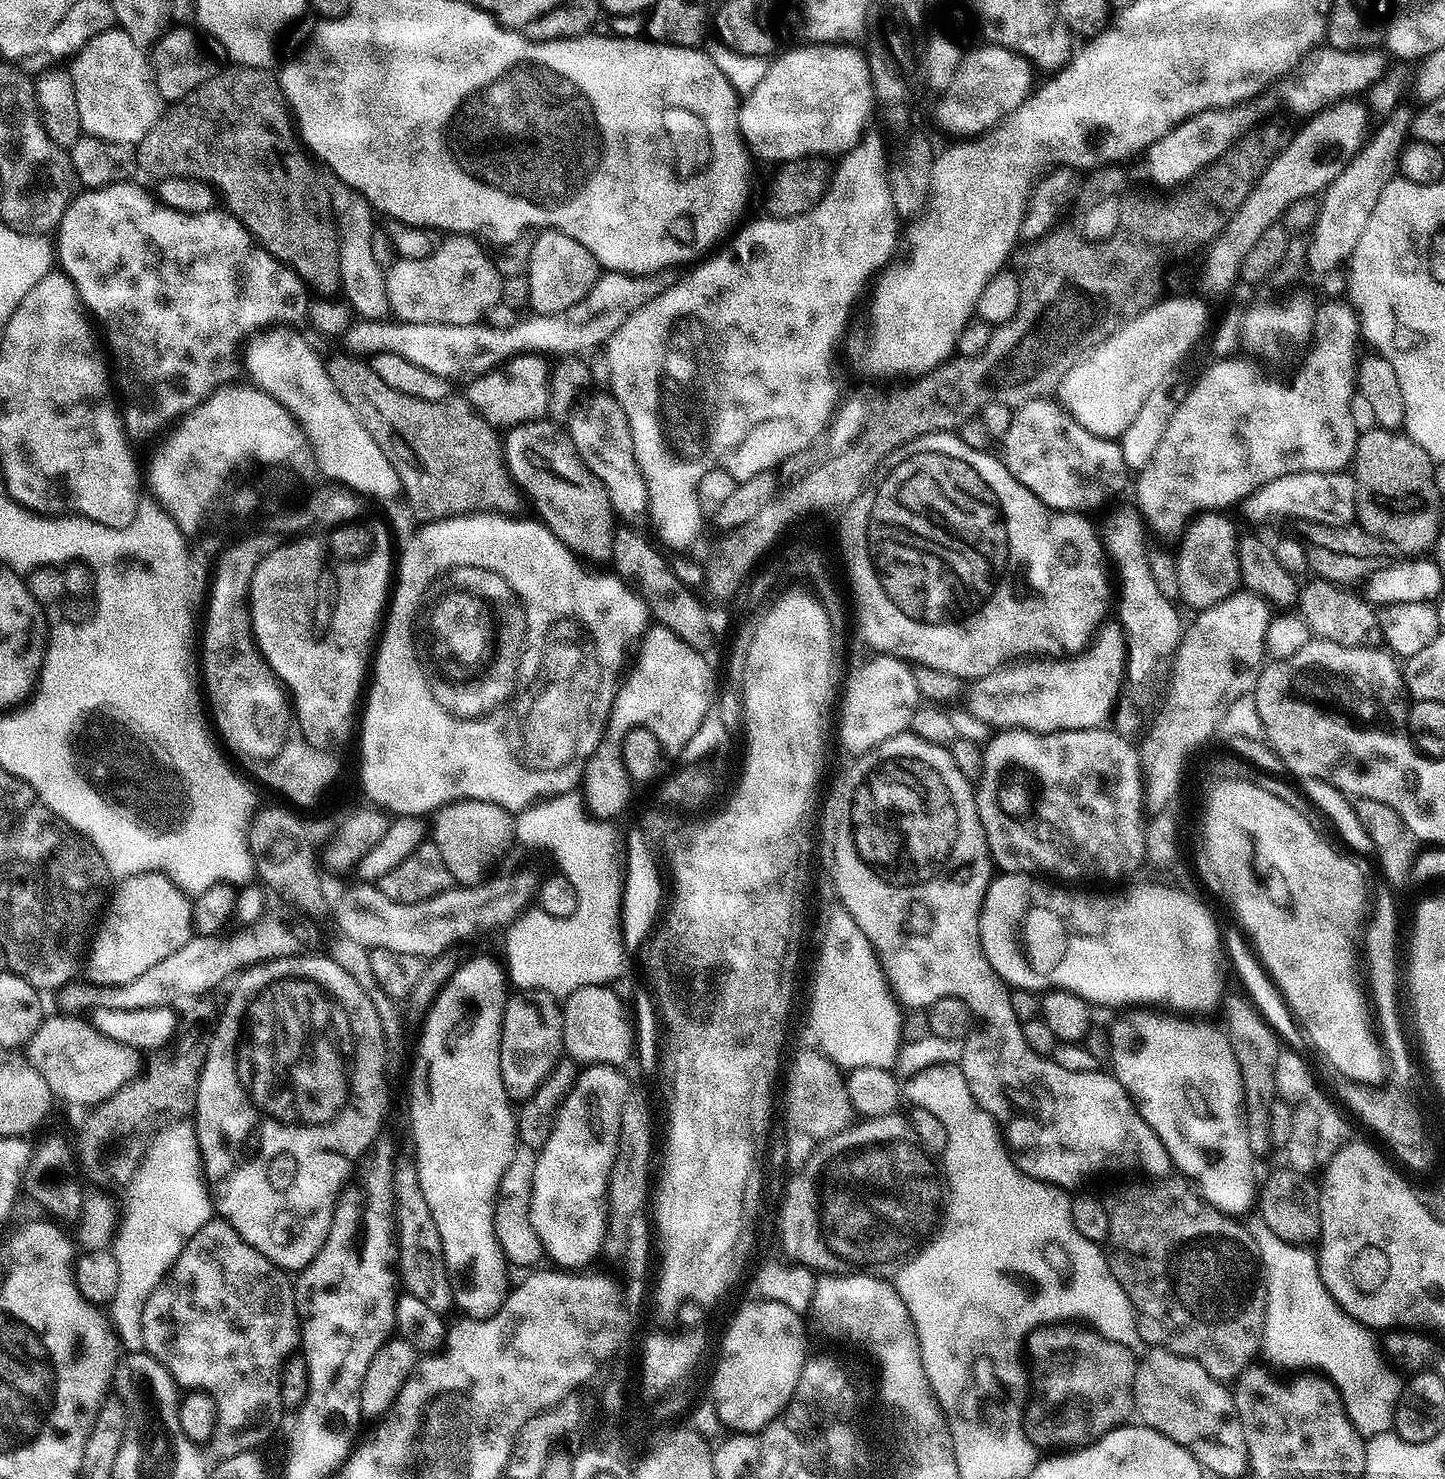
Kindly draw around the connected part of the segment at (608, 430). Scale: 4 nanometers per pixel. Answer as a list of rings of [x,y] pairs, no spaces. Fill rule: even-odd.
[[[607,391],[587,397],[588,405],[581,407],[571,417],[572,445],[584,459],[584,465],[602,482],[617,517],[645,515],[648,507],[648,491],[638,462],[634,458],[634,442],[630,422],[619,400]],[[584,408],[584,409],[583,409]]]

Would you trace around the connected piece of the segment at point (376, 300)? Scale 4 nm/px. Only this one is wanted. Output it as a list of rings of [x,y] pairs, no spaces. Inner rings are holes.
[[[336,186],[332,196],[330,192],[330,203],[336,222],[336,235],[340,238],[338,277],[340,276],[340,284],[344,287],[343,299],[359,319],[387,321],[390,313],[384,285],[385,269],[376,261],[372,253],[374,209],[360,193],[343,186]]]

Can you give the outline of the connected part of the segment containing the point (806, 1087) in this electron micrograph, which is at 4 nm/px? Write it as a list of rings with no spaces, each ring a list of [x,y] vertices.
[[[812,1048],[802,1049],[793,1058],[792,1069],[787,1069],[788,1116],[792,1119],[793,1129],[804,1131],[816,1142],[822,1142],[846,1131],[852,1124],[854,1113],[845,1073],[829,1056]]]

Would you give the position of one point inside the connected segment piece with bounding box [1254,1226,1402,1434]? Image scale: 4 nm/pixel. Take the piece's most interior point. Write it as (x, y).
(1303, 1324)

